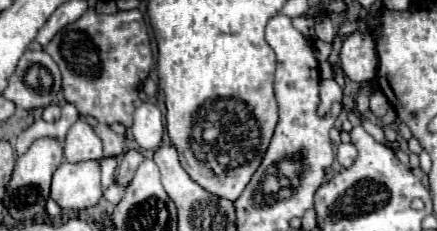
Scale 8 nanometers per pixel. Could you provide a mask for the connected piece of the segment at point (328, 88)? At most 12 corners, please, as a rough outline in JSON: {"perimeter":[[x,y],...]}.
{"perimeter":[[334,79],[320,82],[318,114],[329,113],[334,101],[342,101],[344,93]]}

